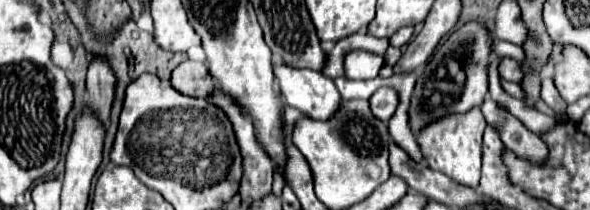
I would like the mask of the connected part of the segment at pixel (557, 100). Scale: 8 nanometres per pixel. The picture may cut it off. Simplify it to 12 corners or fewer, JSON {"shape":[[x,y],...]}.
{"shape":[[551,77],[543,79],[541,97],[553,111],[567,109]]}

